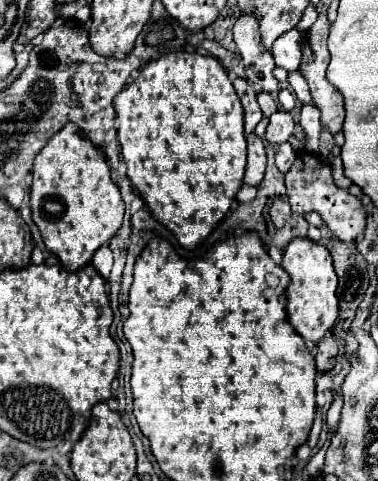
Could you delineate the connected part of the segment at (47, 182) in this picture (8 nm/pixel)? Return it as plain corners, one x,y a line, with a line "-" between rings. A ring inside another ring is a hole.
67,123
67,127
55,133
55,137
35,157
31,213
47,251
55,253
69,271
85,267
93,259
93,253
109,243
123,223
125,203
119,187
111,181
109,165
103,153
75,123

